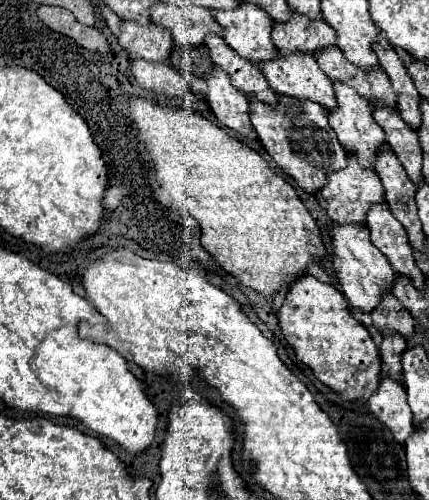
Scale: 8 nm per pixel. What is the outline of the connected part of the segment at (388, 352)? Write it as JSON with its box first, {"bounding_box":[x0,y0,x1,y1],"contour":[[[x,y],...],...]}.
{"bounding_box":[381,335,407,385],"contour":[[[385,335],[381,341],[381,359],[389,367],[387,377],[395,377],[401,385],[403,385],[403,373],[401,373],[403,349],[407,349],[407,341],[399,335]]]}

